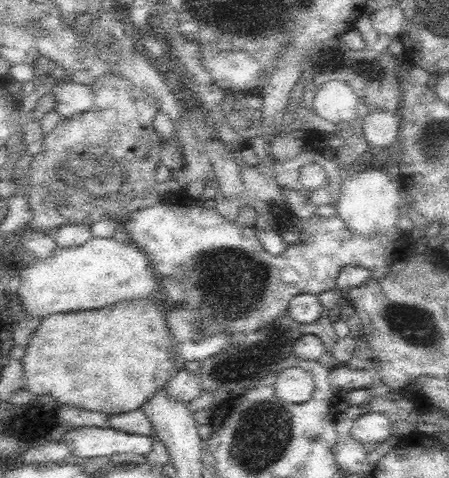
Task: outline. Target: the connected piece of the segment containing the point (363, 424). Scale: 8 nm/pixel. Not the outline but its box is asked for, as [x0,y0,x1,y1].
[350,412,394,444]

